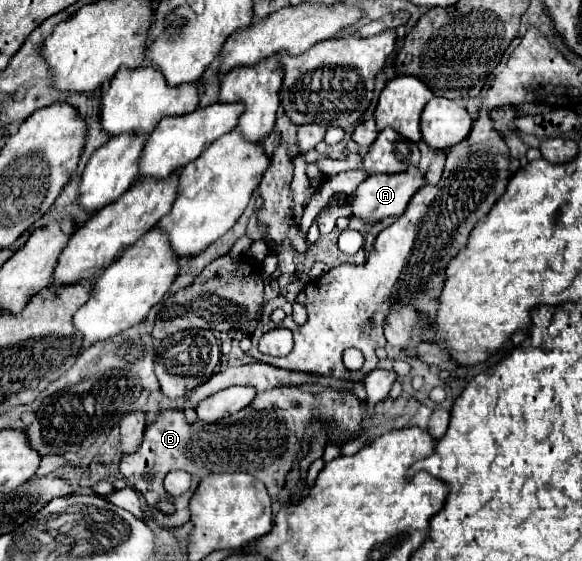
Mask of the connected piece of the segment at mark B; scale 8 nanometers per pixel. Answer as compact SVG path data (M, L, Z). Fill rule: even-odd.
M281 386L273 390L265 390L257 394L255 408L247 406L239 410L237 414L231 414L229 418L223 418L215 424L189 424L185 420L183 410L179 408L163 408L159 410L157 418L147 424L145 440L141 448L135 454L129 454L121 460L119 468L123 478L127 478L137 492L143 494L151 518L159 522L165 528L183 526L189 520L189 498L193 496L191 490L197 488L197 484L215 472L247 472L261 480L271 496L277 496L283 488L285 476L291 470L293 460L297 458L301 450L301 436L305 432L307 420L311 416L315 420L325 420L335 424L337 428L355 434L363 420L363 408L365 404L351 392L335 392L327 388L325 392L313 396L303 392L299 386ZM145 470L153 470L155 478L147 480L143 476ZM171 470L185 470L191 474L191 488L183 494L173 498L173 504L177 512L173 516L161 514L155 506L159 498L167 498L163 490L163 478Z

